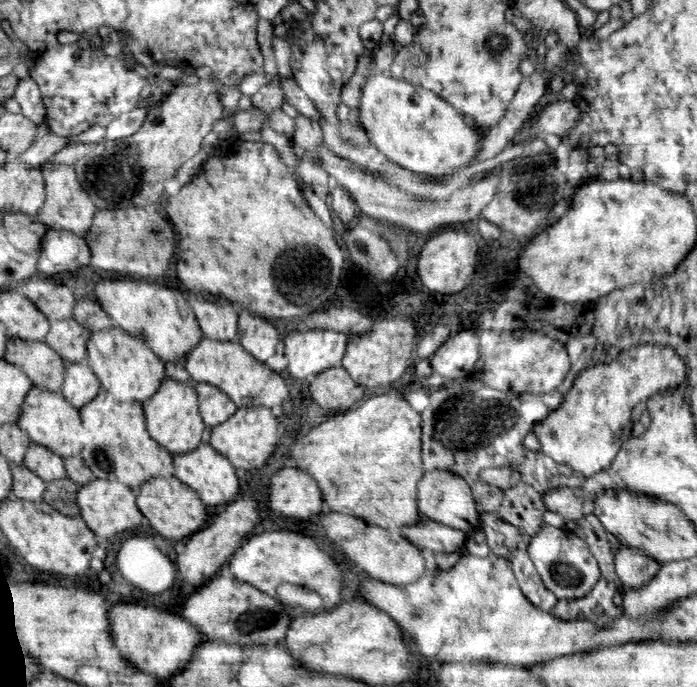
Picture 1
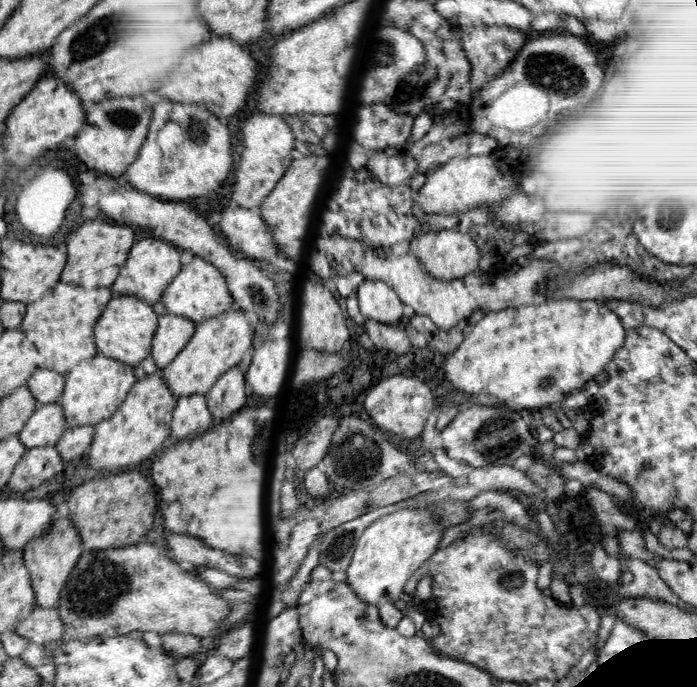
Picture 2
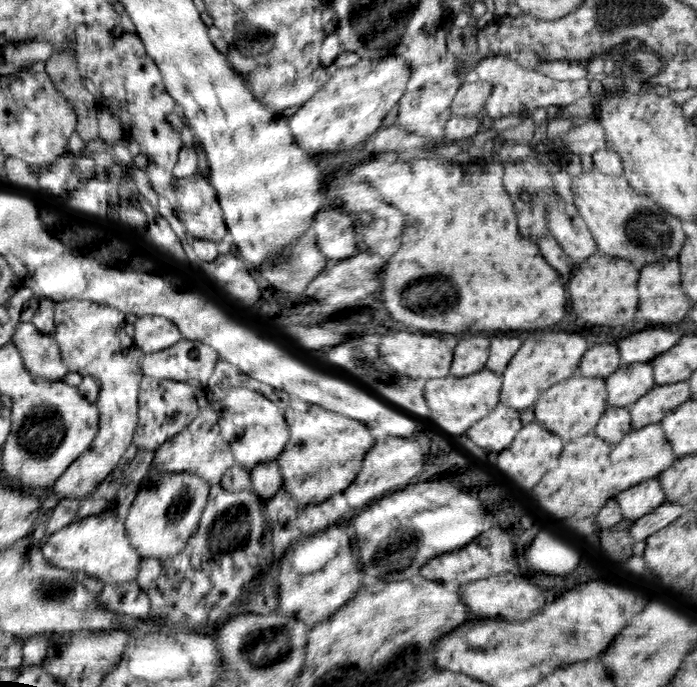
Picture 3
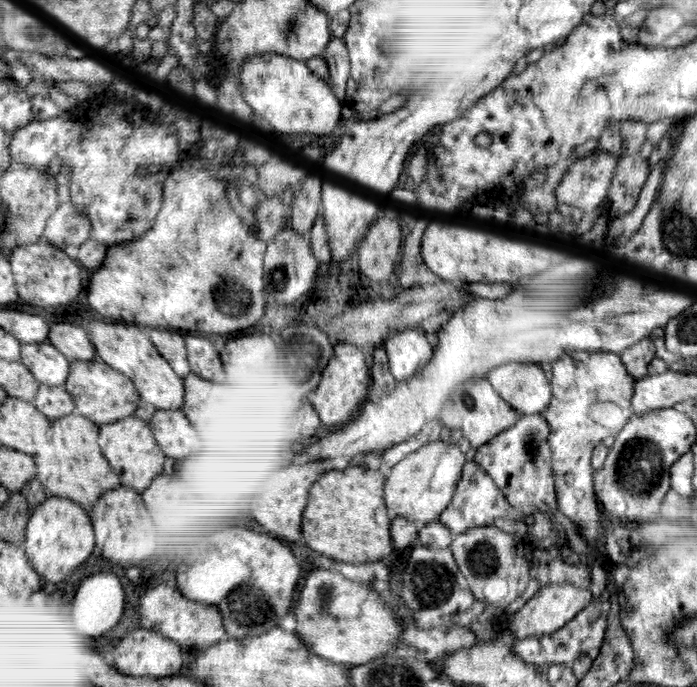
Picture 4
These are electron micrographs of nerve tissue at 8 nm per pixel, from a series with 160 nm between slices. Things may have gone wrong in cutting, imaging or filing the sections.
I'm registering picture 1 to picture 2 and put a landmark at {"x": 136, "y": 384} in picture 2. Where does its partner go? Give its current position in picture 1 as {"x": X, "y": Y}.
{"x": 170, "y": 374}

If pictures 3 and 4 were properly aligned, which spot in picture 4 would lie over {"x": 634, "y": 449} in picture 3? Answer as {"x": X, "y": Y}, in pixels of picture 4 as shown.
{"x": 22, "y": 413}

